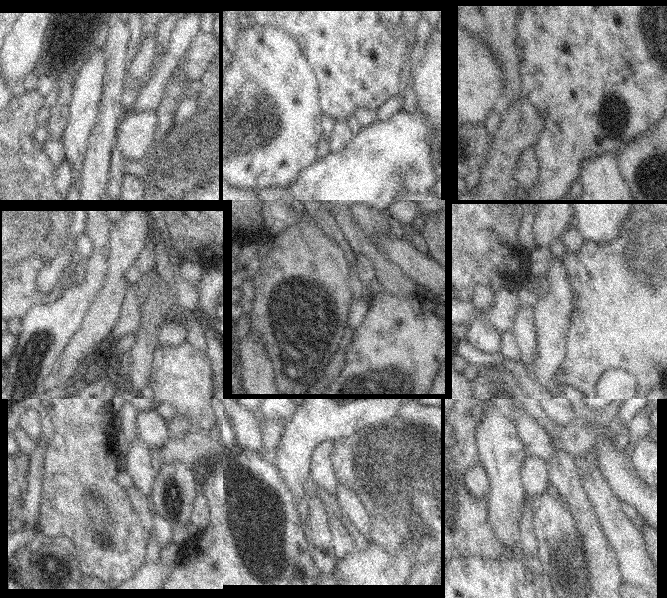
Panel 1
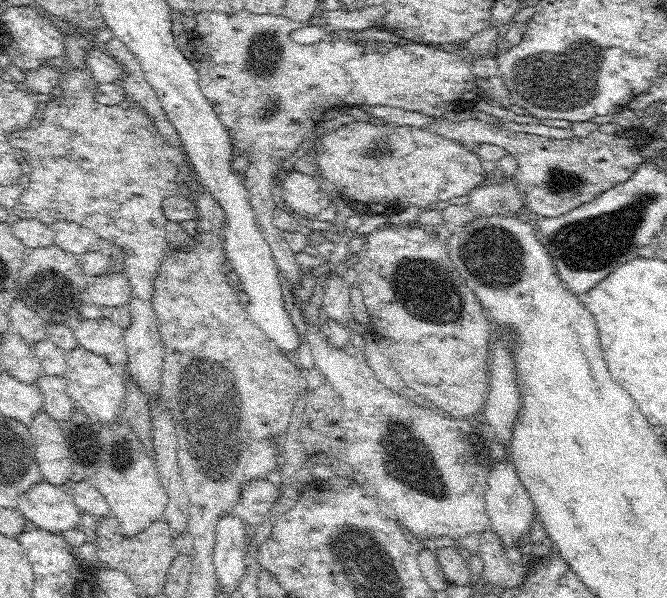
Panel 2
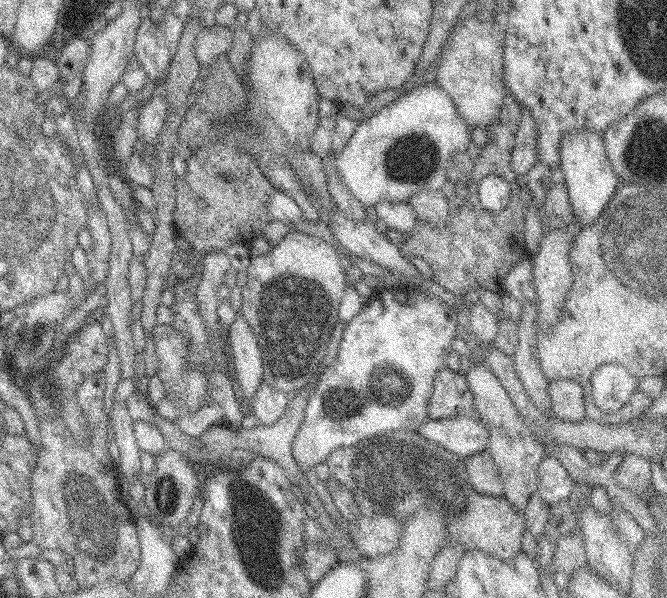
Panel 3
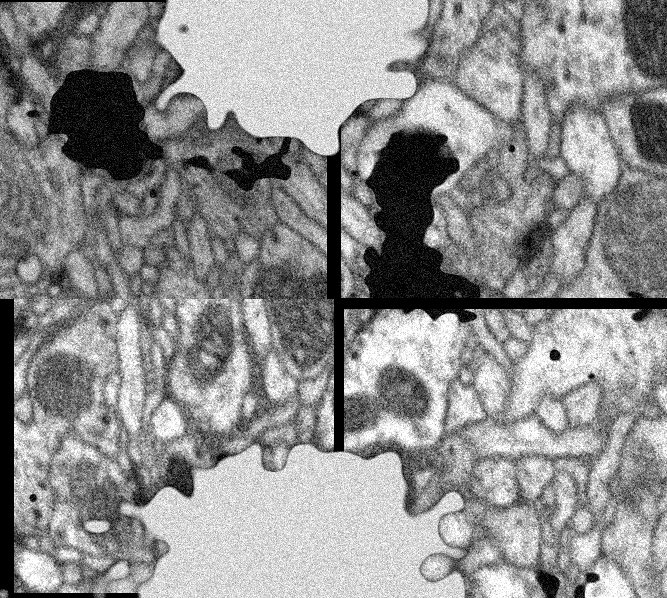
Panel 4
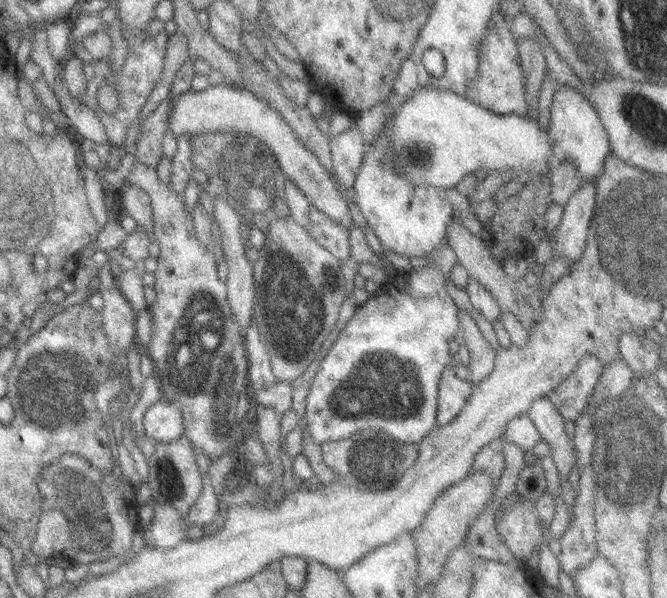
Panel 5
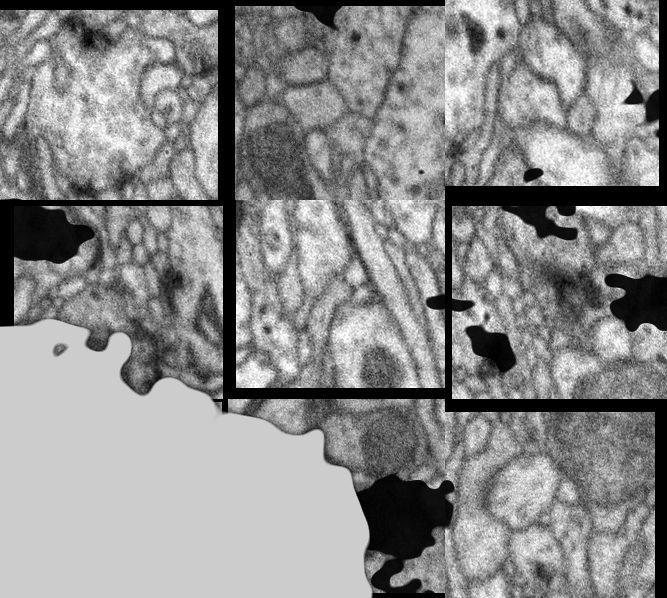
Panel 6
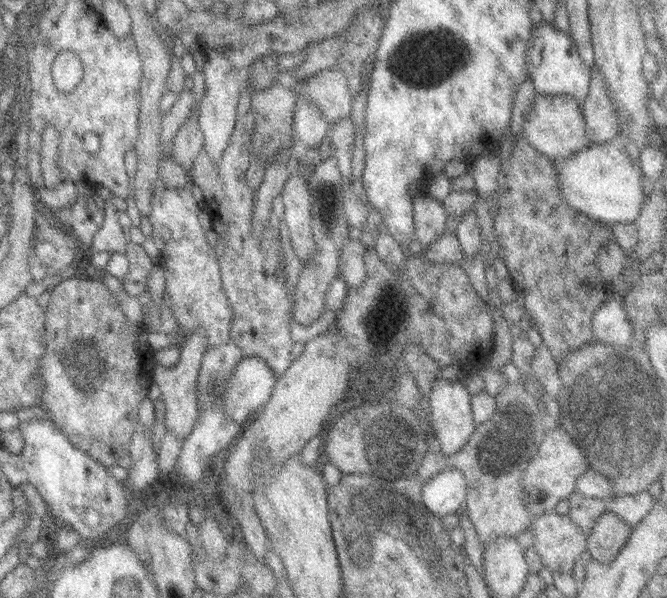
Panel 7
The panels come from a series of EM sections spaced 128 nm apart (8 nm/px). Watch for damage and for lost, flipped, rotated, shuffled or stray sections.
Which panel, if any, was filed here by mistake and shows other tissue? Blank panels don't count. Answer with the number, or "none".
2

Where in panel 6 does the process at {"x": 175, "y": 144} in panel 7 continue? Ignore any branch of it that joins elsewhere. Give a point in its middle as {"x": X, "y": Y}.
{"x": 181, "y": 167}

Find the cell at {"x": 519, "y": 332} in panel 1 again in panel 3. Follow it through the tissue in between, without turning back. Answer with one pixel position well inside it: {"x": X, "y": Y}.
{"x": 524, "y": 359}

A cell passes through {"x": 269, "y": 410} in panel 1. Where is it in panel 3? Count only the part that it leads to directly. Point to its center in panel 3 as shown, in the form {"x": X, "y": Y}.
{"x": 268, "y": 406}

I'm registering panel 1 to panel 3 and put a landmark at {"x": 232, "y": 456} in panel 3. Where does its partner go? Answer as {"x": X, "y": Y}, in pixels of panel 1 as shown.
{"x": 227, "y": 442}

